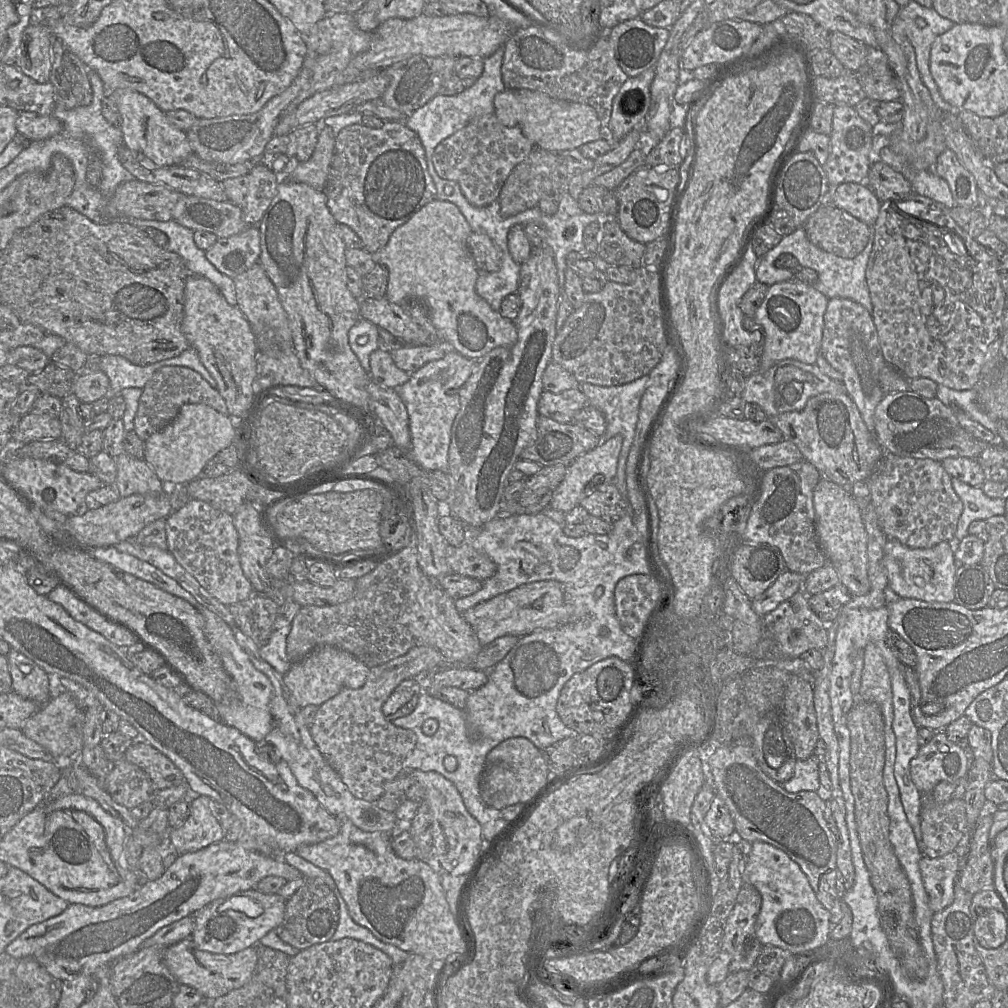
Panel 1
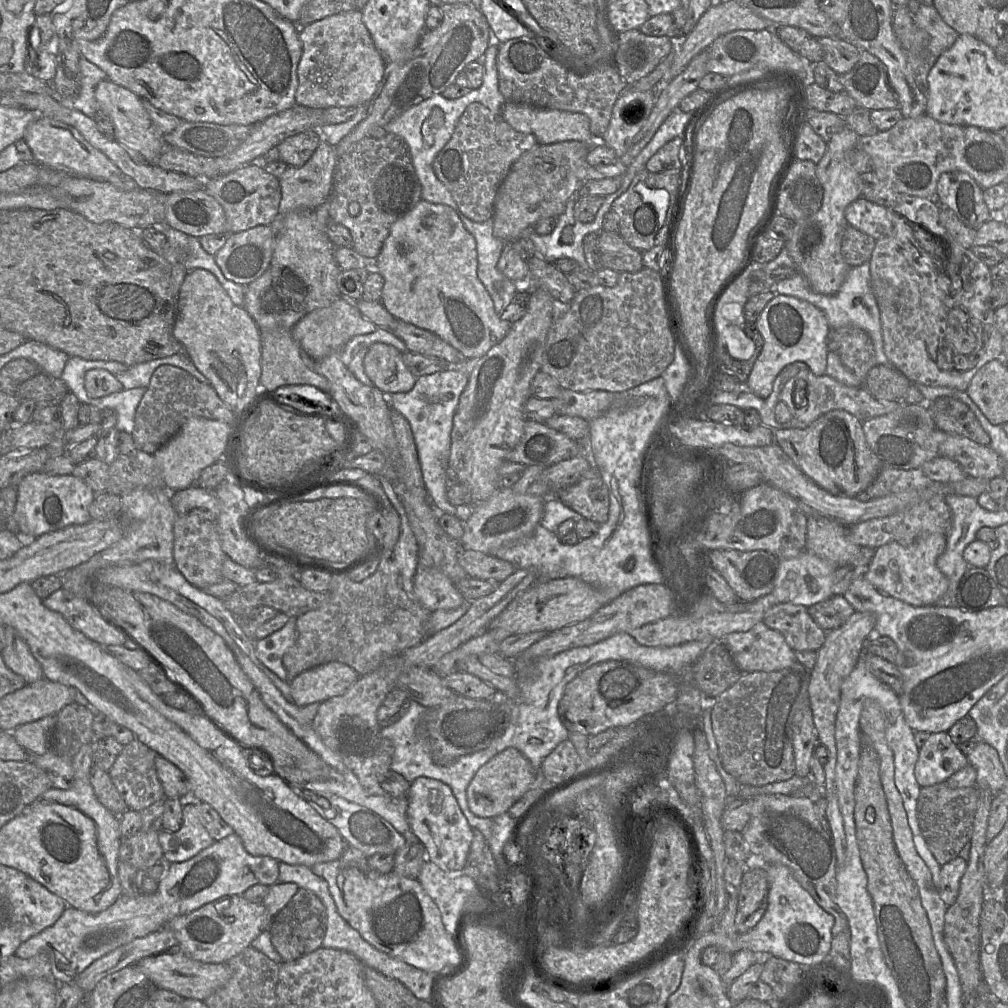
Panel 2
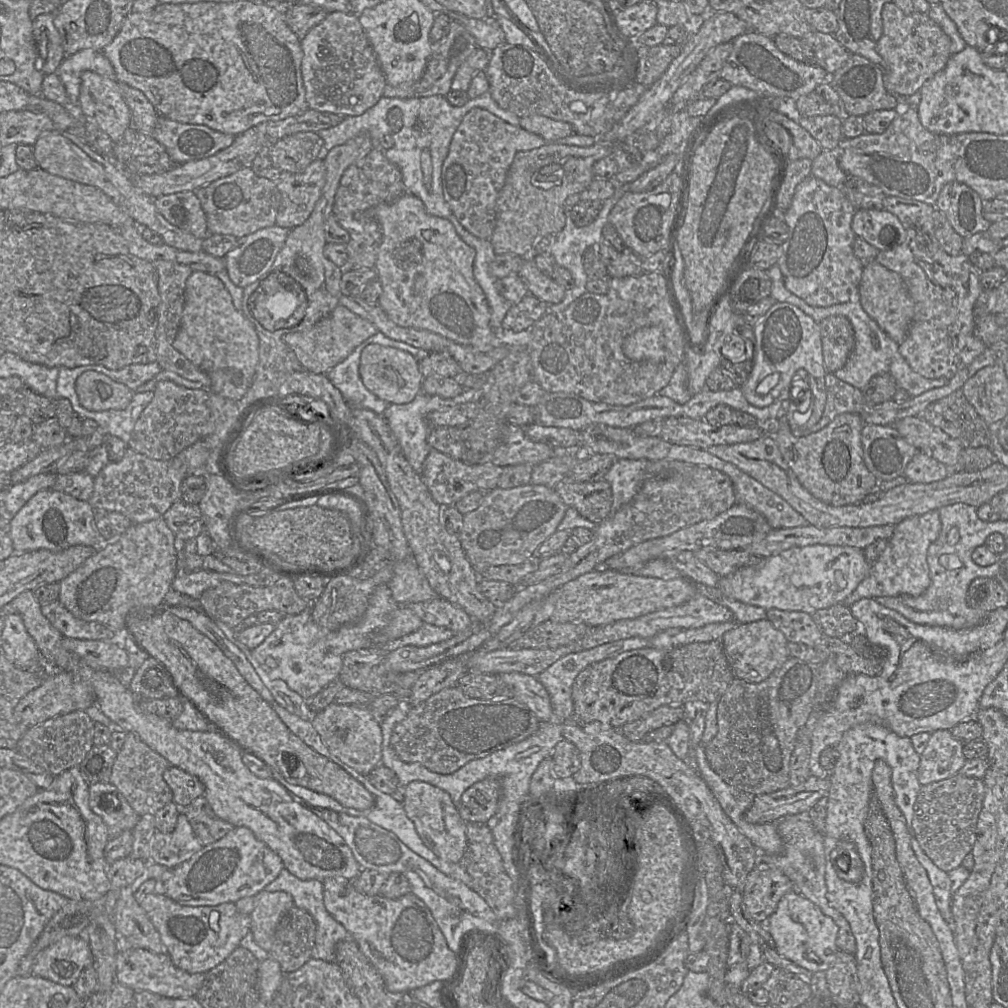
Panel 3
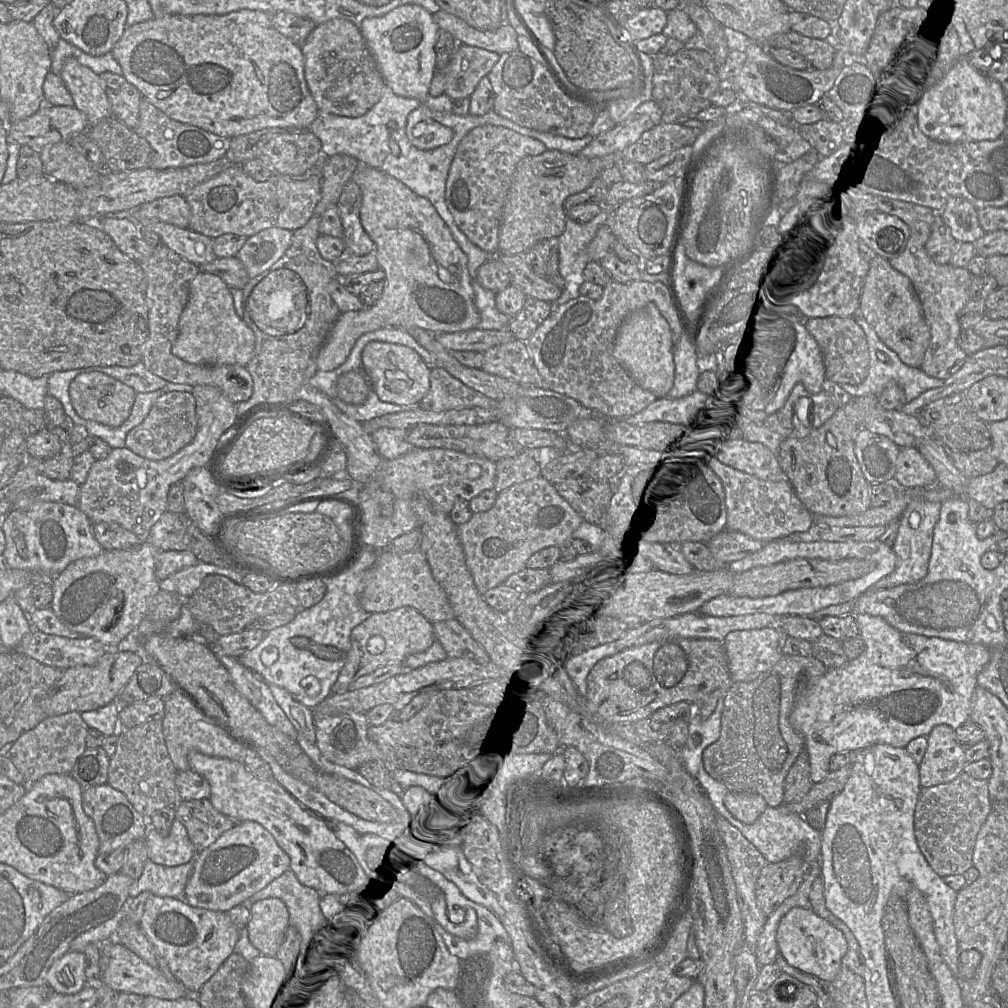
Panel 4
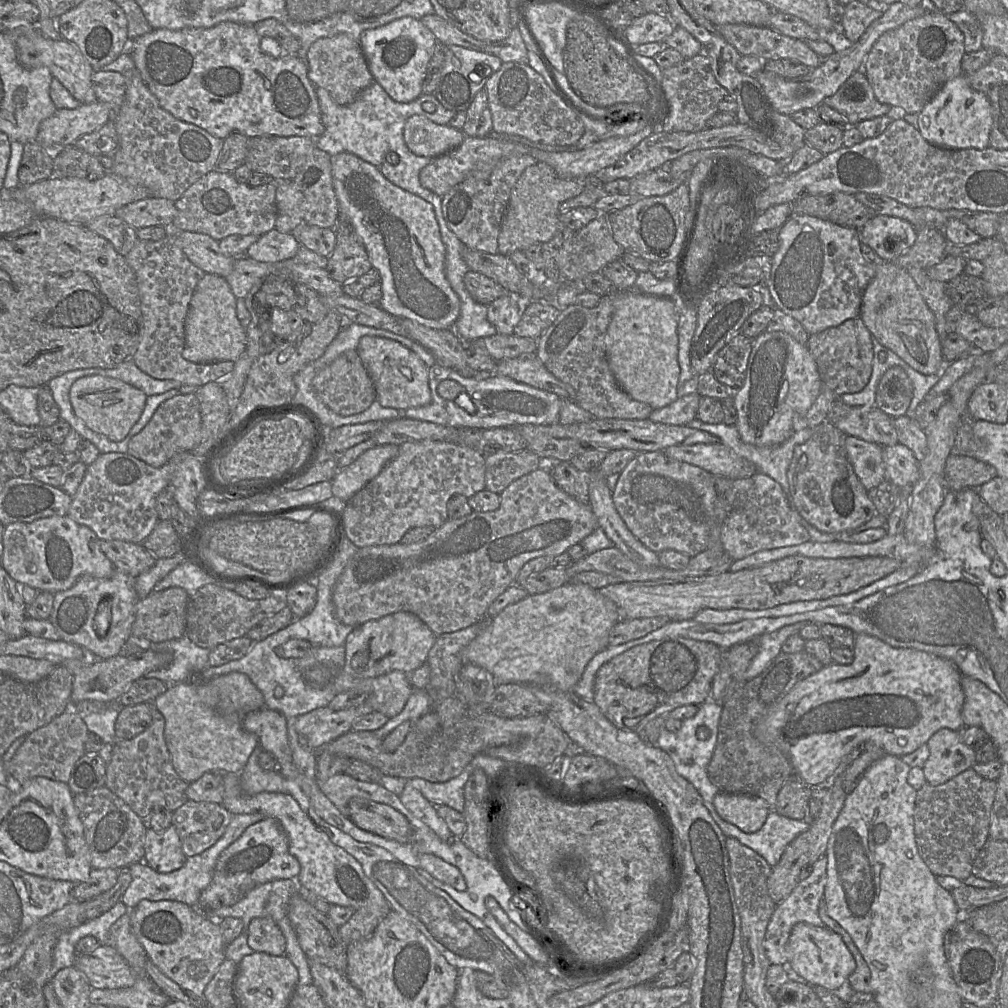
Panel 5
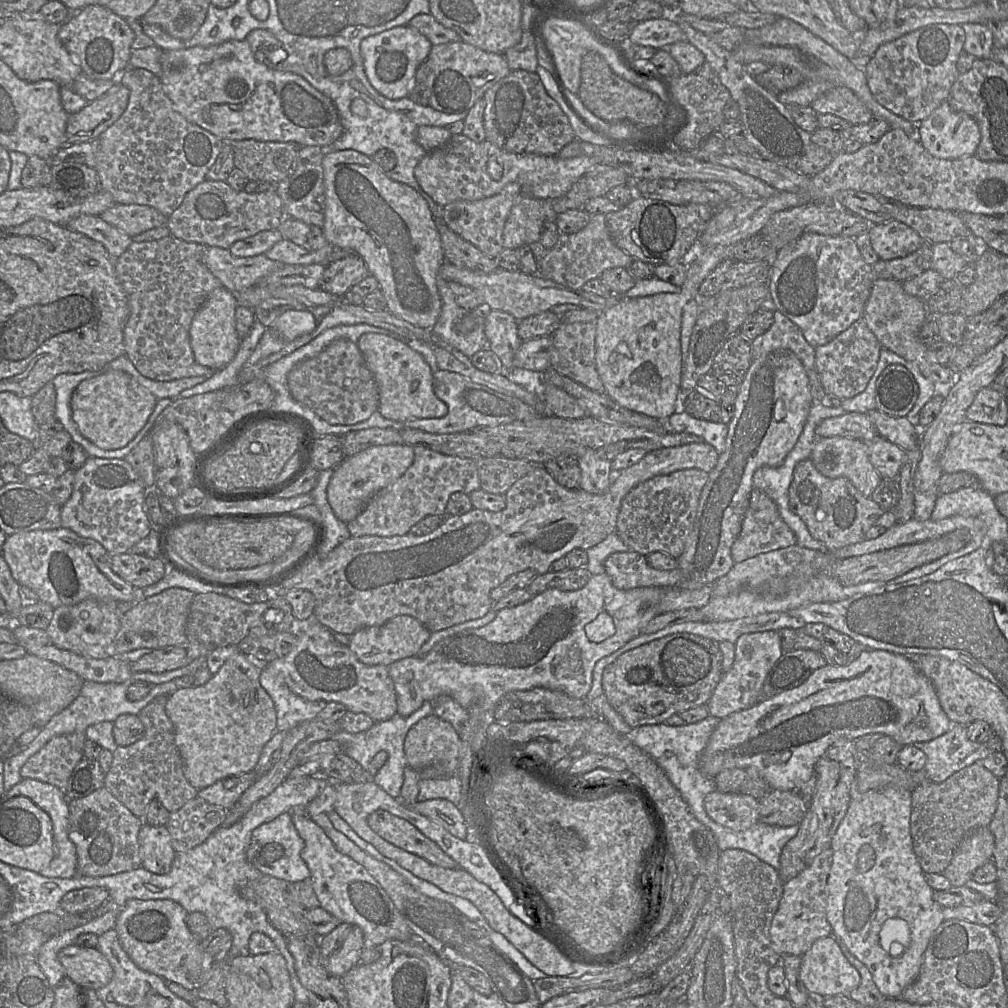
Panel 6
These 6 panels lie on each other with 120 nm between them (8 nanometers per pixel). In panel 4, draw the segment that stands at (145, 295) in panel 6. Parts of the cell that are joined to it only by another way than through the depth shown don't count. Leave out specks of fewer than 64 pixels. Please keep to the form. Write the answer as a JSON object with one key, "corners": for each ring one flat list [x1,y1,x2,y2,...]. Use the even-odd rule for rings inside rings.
{"corners":[[164,244,155,247,151,256,138,262,147,280,146,297,148,302,148,336,142,349,142,363,145,367,166,382,217,387,231,402,238,403,250,398,253,381,246,366,235,364,197,365,188,363,172,353,178,330,179,319,189,297,190,282,200,272,193,264]]}

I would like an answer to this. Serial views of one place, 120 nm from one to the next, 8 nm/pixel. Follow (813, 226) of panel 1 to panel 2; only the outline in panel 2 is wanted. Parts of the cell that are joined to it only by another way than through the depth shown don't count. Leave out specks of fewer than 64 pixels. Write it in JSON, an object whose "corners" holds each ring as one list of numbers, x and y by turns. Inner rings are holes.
{"corners":[[848,224,841,241,843,259,851,267,869,262,875,243,874,238]]}

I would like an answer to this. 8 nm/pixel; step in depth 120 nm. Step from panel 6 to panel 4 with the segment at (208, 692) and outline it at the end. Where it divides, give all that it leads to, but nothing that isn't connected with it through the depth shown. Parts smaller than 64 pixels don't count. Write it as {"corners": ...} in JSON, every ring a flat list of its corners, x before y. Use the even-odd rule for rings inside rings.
{"corners":[[179,688,165,697,163,735,169,756,178,771,190,769,188,755,191,751,214,757,242,760,249,748,244,742,232,737,222,724,208,717,193,699]]}

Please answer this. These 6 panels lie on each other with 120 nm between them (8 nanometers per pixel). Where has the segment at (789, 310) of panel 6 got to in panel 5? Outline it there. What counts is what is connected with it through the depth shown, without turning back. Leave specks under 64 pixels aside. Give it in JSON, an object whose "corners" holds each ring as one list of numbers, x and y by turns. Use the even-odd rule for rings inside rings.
{"corners":[[791,215,778,229,778,236,780,246,772,256,767,285,775,308,799,321,809,335,859,317,863,293,875,276,876,264,862,256,858,230,814,216]]}

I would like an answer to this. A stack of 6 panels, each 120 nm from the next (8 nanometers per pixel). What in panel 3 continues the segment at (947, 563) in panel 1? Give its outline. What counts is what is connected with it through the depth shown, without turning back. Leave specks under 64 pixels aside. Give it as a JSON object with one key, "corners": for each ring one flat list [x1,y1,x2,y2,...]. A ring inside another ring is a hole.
{"corners":[[937,510,906,518,895,525,893,535,888,540,885,550,871,564,867,577,846,598,843,604,850,607,853,603,864,598,875,599,902,595,916,597,924,593,931,583,927,551,930,544,938,538,940,531,941,520]]}

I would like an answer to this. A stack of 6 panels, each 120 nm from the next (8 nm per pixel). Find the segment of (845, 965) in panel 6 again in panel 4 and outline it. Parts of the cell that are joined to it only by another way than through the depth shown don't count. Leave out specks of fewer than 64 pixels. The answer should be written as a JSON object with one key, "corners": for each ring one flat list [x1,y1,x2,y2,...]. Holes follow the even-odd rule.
{"corners":[[794,907,789,910,779,923,776,939,779,953,789,965,829,983,837,976,841,969,842,959,848,949,843,933,830,922,817,915,812,908]]}

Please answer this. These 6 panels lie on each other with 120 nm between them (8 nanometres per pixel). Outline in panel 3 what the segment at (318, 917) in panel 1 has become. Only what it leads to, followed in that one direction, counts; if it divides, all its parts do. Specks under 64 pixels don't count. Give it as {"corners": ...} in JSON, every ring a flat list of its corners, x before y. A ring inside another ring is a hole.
{"corners":[[293,906,281,918,270,951,285,973,294,972,312,958,317,925,305,910]]}

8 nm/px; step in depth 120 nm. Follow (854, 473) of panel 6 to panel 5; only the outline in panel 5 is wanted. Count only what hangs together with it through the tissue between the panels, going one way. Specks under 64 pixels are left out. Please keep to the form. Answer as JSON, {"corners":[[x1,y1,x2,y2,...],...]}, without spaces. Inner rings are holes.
{"corners":[[845,436,844,448,854,472,868,491,886,479,881,445,855,436]]}

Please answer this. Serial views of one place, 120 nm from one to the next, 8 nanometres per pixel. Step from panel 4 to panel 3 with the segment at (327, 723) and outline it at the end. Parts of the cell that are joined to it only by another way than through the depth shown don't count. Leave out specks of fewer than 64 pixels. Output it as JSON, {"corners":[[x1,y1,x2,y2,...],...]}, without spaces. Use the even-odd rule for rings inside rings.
{"corners":[[330,703,313,714,312,723,330,753,357,772,367,775,381,764,382,730,369,708]]}

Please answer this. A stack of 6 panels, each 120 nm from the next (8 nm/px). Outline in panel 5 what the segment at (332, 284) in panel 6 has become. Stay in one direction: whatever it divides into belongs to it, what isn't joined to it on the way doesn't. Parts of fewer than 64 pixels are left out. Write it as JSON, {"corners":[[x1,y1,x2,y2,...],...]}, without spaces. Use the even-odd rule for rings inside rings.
{"corners":[[340,215,335,232,336,246,328,257,326,267,329,275,338,283,344,284,370,272,373,267,363,244,350,223,341,219]]}

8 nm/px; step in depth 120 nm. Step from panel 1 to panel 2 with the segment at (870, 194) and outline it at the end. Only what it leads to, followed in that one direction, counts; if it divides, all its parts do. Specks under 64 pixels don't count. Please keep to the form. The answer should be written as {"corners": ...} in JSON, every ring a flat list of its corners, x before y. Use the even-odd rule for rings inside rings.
{"corners":[[860,196,850,203,844,216,847,223,875,240,889,236,892,233,892,222,887,215,887,208]]}

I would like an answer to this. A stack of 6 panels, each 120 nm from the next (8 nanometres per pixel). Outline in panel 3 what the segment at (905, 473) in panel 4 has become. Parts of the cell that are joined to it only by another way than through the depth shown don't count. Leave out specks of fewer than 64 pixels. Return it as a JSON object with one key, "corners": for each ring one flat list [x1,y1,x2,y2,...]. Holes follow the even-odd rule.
{"corners":[[917,452,907,464,902,478,907,482,931,483,951,474,951,469,933,457]]}

